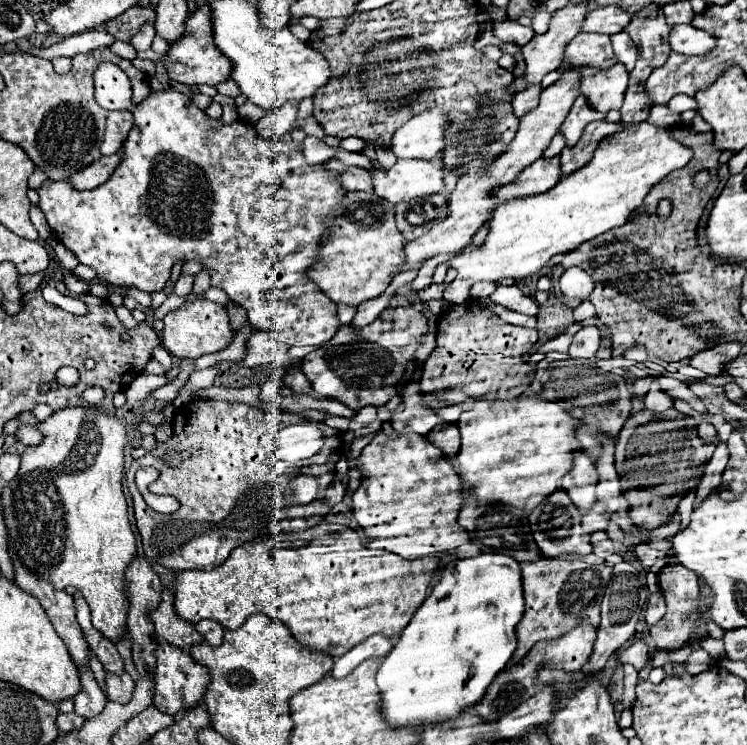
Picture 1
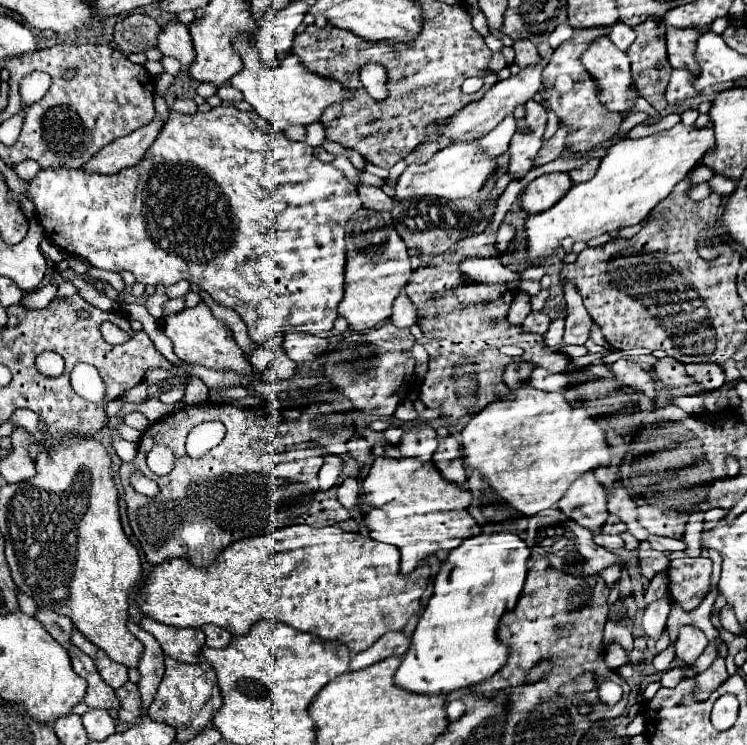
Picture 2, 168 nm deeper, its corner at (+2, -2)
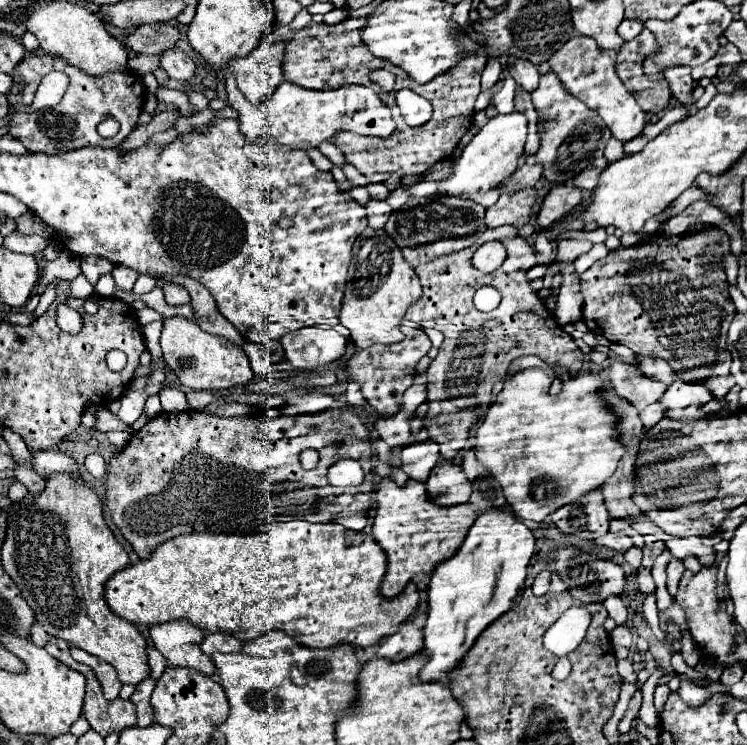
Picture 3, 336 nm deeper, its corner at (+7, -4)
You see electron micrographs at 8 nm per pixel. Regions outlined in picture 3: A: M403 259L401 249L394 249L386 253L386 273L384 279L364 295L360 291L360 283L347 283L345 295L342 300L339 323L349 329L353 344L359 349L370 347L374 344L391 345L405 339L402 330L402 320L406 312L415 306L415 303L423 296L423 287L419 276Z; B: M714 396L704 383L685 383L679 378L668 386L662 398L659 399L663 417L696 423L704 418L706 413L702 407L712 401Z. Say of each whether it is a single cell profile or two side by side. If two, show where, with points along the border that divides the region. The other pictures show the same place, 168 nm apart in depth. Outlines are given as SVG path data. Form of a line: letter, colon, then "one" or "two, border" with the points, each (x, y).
A: one
B: one

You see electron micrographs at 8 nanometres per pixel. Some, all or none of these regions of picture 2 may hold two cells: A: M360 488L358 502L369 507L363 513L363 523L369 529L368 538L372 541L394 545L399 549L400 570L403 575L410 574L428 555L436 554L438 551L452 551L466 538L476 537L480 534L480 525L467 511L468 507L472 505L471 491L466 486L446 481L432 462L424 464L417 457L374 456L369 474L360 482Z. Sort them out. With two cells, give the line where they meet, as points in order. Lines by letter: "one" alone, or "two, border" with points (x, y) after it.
A: one

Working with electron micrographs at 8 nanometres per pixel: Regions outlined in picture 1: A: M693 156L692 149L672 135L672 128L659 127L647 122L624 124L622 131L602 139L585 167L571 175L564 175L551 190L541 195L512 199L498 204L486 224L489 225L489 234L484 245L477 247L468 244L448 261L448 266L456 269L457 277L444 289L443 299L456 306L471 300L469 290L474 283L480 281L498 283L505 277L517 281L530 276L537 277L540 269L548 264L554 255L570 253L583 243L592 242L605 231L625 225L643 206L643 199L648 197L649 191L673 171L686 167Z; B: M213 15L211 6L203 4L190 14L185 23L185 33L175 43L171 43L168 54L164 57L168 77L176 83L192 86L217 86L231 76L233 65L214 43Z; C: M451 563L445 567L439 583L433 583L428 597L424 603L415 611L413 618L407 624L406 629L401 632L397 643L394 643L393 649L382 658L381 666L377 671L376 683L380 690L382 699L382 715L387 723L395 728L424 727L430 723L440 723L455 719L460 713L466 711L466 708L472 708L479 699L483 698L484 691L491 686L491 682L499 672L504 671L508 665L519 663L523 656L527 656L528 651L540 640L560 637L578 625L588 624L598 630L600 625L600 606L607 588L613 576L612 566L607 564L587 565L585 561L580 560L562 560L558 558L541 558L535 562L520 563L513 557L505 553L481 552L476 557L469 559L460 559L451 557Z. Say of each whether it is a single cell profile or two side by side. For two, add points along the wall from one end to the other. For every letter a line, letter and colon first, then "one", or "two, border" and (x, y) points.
A: one
B: one
C: two, border (521, 565), (523, 611), (522, 617), (515, 626), (517, 644), (508, 661), (509, 664)

